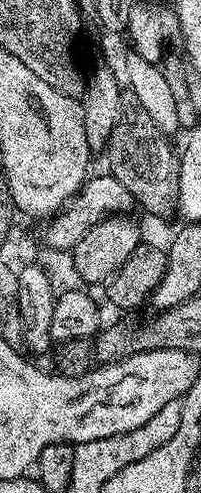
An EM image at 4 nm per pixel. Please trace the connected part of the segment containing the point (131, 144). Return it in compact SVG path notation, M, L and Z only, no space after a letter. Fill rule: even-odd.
M133 103L124 110L121 124L113 133L107 146L109 157L108 172L127 191L131 191L134 202L142 205L153 217L174 216L177 207L177 192L179 191L180 156L178 150L173 150L170 138L143 111L141 106Z

